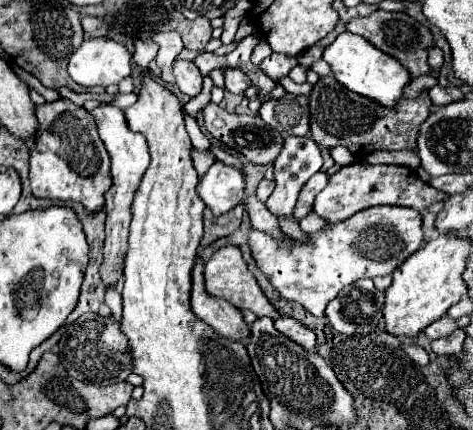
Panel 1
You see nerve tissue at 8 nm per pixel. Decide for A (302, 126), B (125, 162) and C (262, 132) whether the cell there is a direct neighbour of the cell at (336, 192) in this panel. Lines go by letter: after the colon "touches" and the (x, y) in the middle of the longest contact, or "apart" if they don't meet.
A: apart
B: apart
C: apart

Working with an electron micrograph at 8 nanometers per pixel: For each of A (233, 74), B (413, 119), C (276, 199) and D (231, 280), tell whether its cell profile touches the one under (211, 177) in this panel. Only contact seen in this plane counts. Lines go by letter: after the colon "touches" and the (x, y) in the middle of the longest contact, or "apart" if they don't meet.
A: apart
B: apart
C: apart
D: apart

